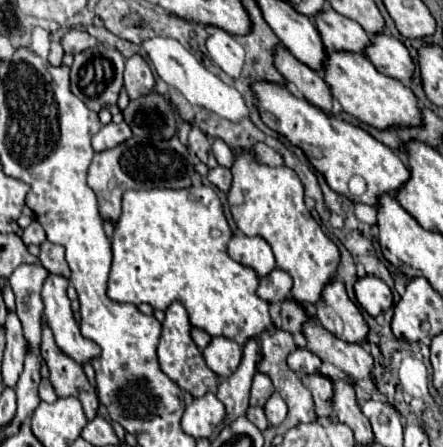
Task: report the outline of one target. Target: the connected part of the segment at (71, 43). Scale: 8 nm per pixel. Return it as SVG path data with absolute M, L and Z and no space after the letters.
M70 29L64 37L62 37L62 47L66 53L78 53L78 51L84 51L88 47L94 47L96 39L86 33L84 29Z

